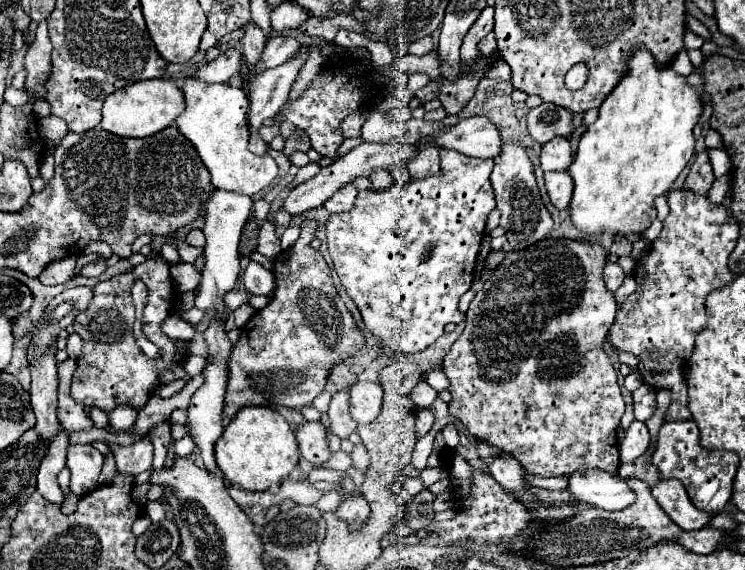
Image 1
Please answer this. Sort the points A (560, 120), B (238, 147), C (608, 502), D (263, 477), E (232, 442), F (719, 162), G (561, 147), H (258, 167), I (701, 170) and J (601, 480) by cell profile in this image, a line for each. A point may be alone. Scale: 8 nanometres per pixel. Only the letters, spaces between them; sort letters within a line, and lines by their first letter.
A
B H
C J
D E
F
G
I

